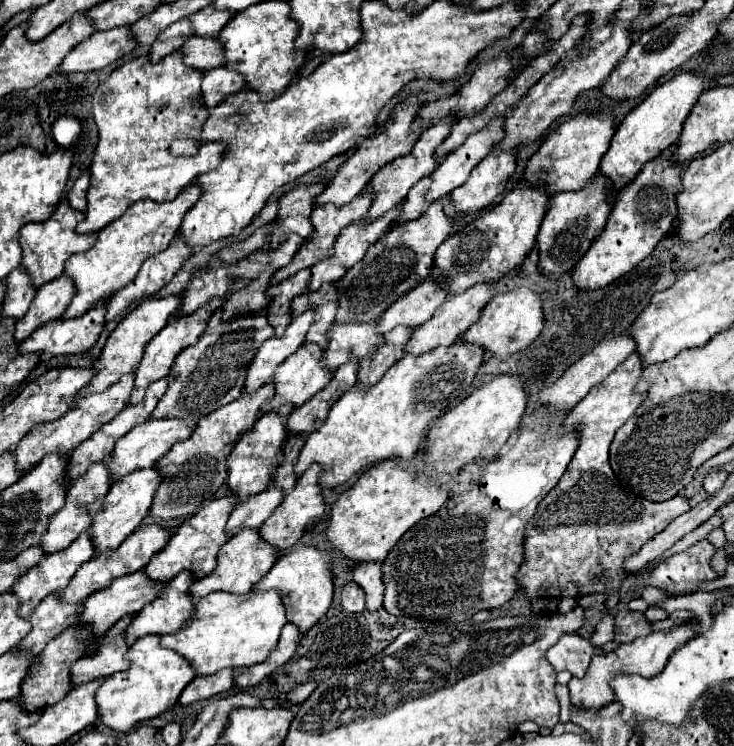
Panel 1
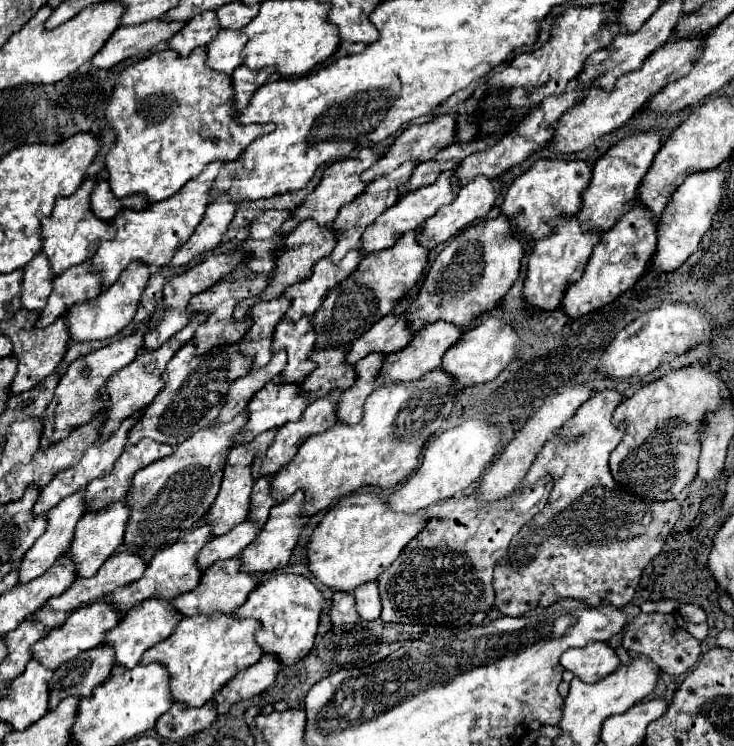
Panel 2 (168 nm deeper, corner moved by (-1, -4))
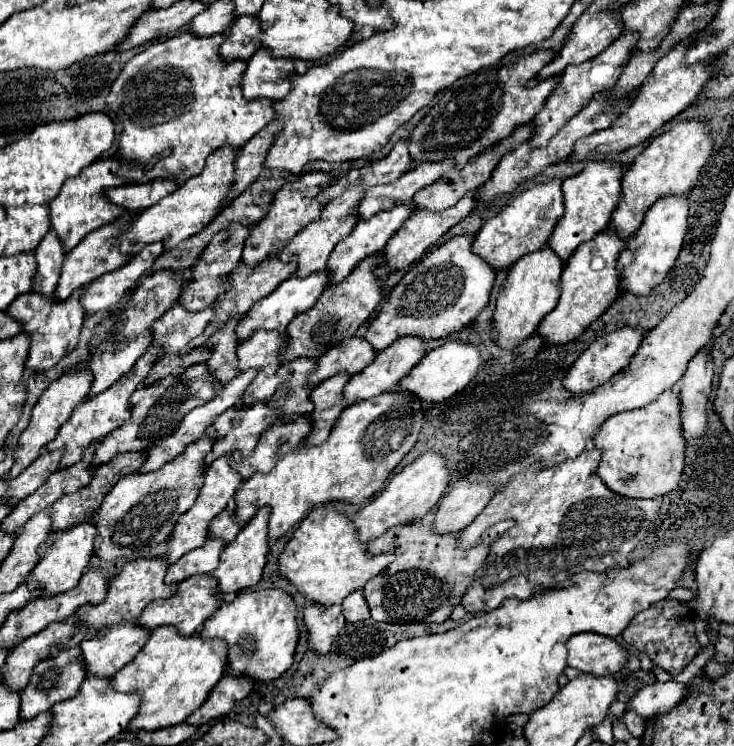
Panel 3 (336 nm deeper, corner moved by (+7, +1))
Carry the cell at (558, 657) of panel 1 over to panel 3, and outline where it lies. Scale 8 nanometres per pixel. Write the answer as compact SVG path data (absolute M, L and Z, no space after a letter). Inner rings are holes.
M575 634L567 642L567 664L591 676L617 674L627 664L627 650L601 634Z

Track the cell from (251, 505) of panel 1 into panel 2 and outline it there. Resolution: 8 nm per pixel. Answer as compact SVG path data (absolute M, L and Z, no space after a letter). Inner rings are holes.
M243 521L237 527L233 527L227 535L213 537L201 551L199 551L199 567L205 571L217 561L237 557L259 533L259 527L255 527L251 521Z

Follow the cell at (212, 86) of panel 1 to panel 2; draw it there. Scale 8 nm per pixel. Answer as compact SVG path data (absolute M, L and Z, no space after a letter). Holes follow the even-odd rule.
M239 65L233 71L233 91L235 91L235 105L237 111L245 111L253 93L265 85L271 77L275 75L275 69L261 69L261 71L251 71L247 69L247 65Z

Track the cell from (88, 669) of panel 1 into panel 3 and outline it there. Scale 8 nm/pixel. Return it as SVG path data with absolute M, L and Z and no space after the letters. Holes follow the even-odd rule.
M79 646L61 650L55 658L47 658L47 660L39 662L39 664L33 668L33 676L31 676L29 684L27 684L27 688L23 690L21 718L23 718L23 720L35 718L37 714L47 712L47 710L49 710L51 706L55 706L57 702L75 698L75 696L79 694L79 688L81 688L81 682L85 680L85 676L87 676L85 660L83 660L81 652L79 652Z

